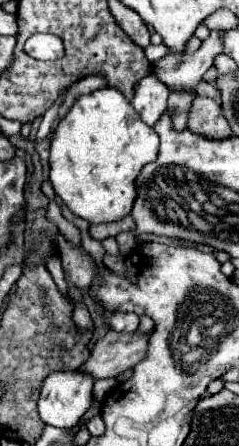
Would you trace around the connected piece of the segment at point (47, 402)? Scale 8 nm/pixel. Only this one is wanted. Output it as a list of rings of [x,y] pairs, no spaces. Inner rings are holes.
[[[76,371],[50,375],[38,401],[40,419],[58,429],[72,429],[92,405],[92,385],[90,379],[82,379]]]

